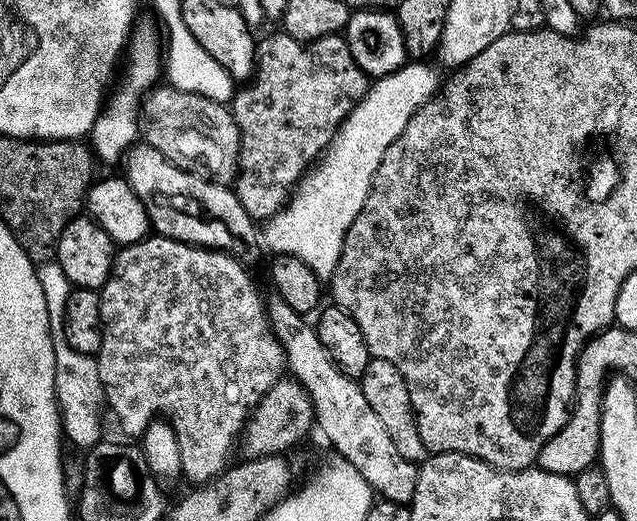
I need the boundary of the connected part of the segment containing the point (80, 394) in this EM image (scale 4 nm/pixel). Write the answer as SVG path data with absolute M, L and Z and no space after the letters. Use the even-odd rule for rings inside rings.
M65 335L51 337L54 343L54 387L58 399L60 426L67 438L82 451L88 451L102 440L99 417L103 412L105 394L100 379L98 360L75 352L69 347Z

